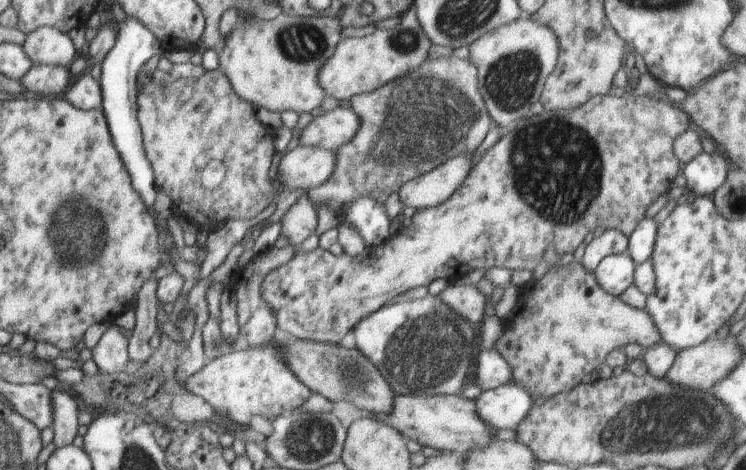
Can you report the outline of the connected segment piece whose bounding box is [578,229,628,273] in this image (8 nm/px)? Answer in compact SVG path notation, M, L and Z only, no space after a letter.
M616 229L604 231L600 237L590 237L580 250L578 257L585 270L595 272L598 264L608 255L619 255L628 248L628 237Z

